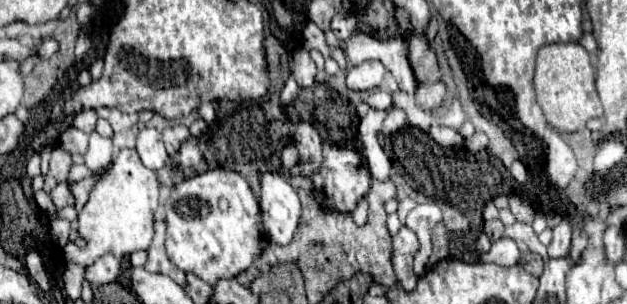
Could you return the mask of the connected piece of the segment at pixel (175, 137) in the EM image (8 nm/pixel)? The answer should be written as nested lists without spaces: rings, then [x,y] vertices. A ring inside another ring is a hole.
[[[175,125],[175,127],[167,127],[163,131],[163,139],[165,139],[165,147],[167,147],[167,153],[169,155],[175,155],[181,147],[183,141],[187,141],[191,135],[189,135],[189,129],[185,125]],[[183,129],[183,133],[181,133]]]

